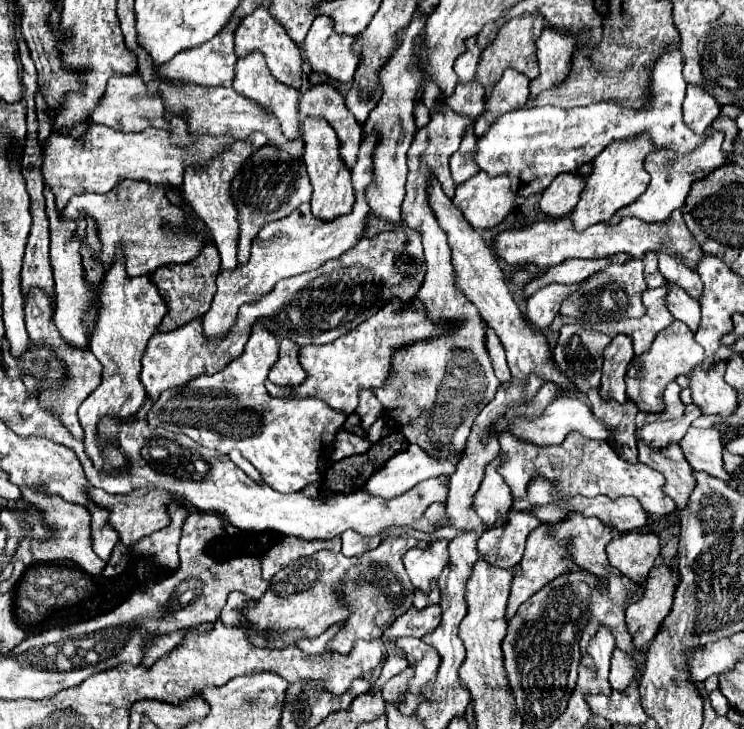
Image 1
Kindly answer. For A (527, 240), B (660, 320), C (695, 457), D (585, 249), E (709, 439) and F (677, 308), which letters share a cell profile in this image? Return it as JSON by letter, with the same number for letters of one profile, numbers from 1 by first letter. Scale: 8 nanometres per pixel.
{"A":1,"B":2,"C":3,"D":1,"E":3,"F":4}

